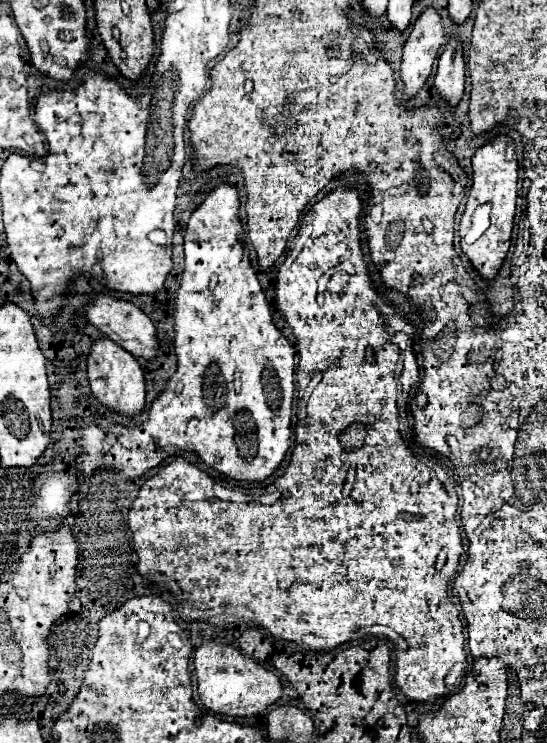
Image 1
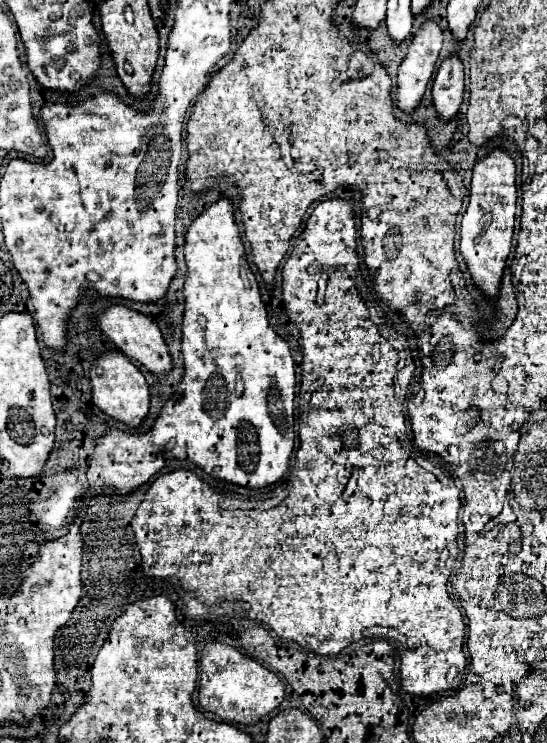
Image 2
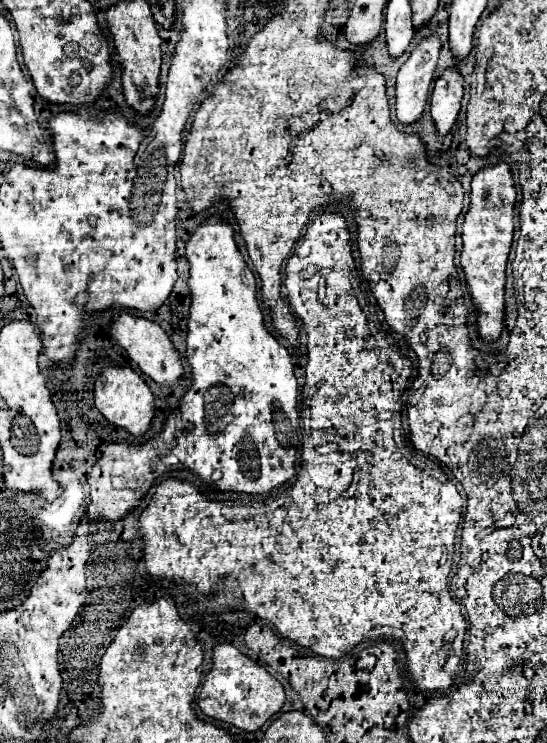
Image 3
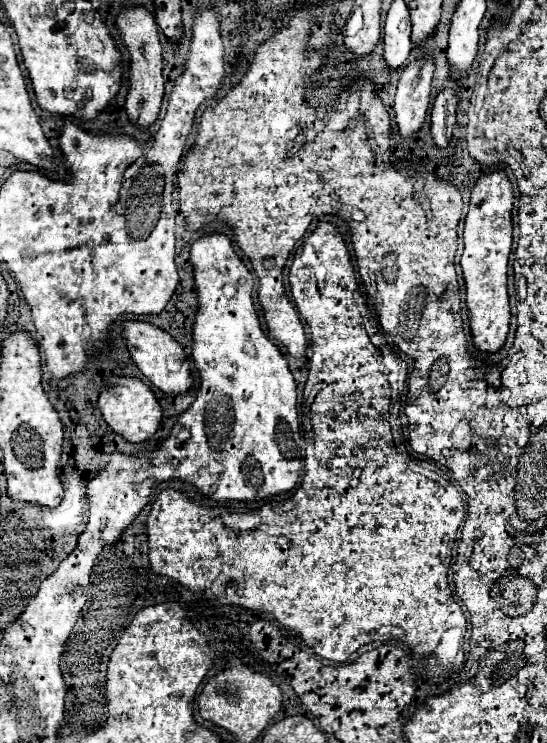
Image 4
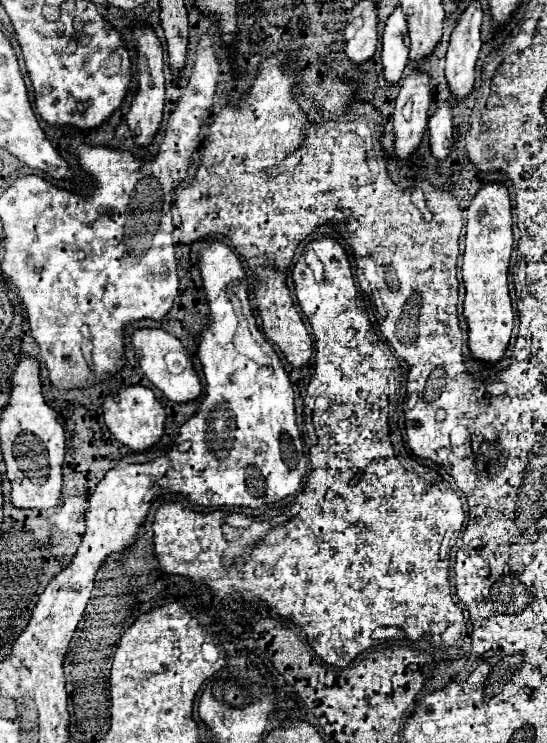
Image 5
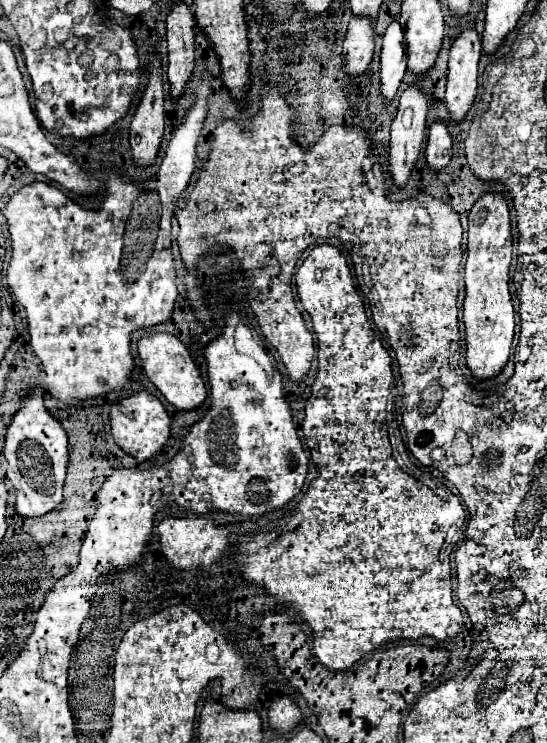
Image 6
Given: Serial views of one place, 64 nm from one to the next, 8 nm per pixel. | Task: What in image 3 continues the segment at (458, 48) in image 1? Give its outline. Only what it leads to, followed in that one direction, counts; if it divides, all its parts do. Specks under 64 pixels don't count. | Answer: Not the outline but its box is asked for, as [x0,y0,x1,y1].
[430,68,464,136]

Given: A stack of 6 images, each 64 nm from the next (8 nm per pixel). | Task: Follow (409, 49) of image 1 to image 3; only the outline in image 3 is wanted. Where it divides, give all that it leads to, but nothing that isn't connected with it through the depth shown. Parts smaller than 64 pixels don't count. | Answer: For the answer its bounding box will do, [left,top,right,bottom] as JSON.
[396,34,442,126]

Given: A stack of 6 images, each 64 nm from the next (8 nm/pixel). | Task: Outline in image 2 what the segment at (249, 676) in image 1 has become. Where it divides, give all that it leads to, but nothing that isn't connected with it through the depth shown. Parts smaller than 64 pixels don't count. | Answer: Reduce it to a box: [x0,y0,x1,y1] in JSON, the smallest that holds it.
[200,642,284,724]

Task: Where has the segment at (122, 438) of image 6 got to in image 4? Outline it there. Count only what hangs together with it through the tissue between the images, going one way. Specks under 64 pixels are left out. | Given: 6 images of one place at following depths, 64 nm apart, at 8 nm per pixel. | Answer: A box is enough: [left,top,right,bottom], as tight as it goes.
[98,376,162,444]

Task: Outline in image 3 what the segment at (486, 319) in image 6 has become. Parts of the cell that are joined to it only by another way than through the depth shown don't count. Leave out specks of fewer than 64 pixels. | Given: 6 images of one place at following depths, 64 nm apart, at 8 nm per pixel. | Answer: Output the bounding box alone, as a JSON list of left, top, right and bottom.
[461,162,516,342]

